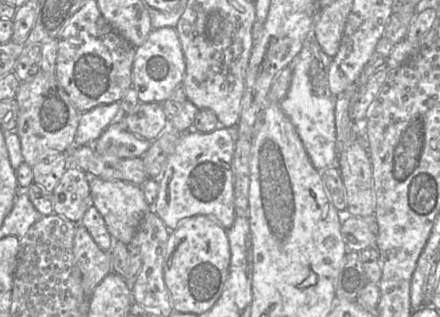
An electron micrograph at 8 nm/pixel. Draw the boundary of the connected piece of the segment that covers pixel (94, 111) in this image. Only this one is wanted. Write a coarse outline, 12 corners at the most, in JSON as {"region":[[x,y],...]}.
{"region":[[119,102],[80,114],[73,146],[94,144],[121,115]]}

